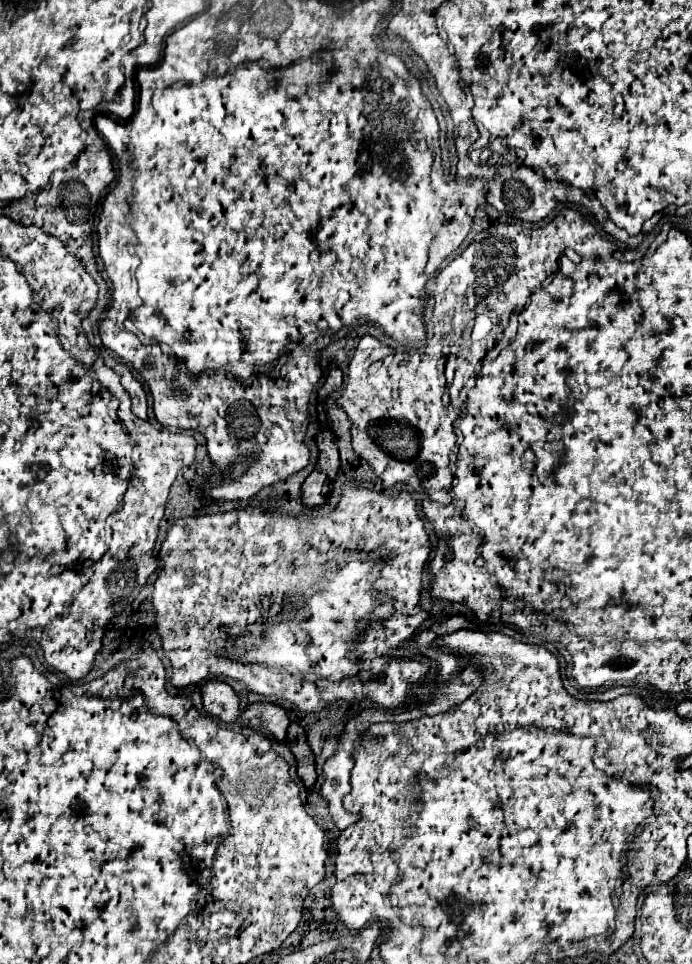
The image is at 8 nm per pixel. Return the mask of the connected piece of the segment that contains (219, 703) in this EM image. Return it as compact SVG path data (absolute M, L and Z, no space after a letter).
M208 680L202 684L202 704L204 710L212 716L220 718L222 722L236 722L240 720L240 704L236 692L220 680Z

